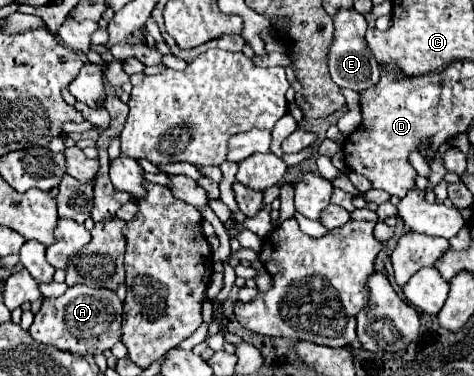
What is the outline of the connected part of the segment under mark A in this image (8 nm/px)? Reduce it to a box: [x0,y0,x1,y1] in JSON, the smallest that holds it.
[30,285,122,357]

